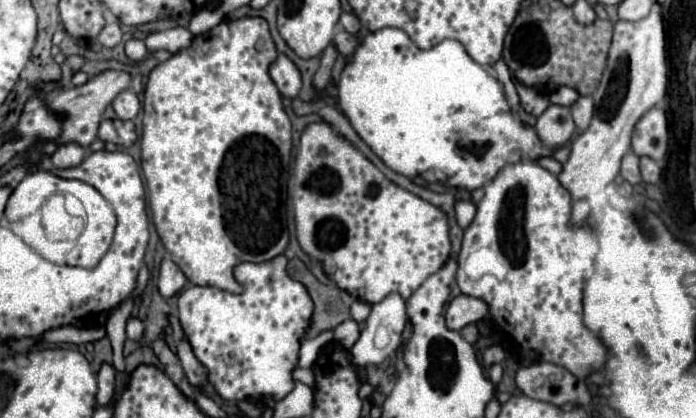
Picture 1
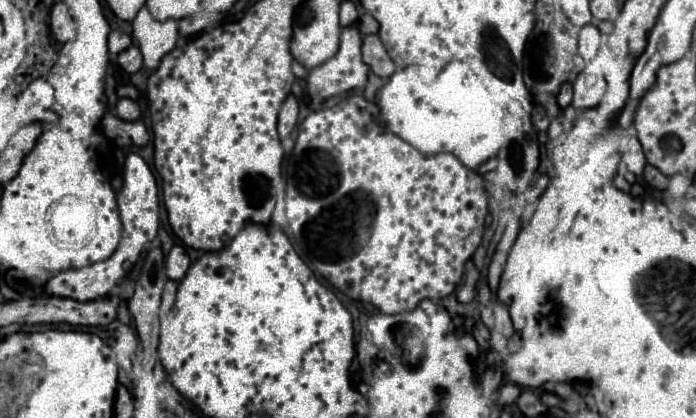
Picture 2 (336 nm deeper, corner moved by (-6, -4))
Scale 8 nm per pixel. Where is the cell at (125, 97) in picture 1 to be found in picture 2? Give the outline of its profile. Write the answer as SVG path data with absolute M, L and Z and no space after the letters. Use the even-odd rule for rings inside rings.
M119 99L119 103L117 103L117 115L121 119L125 119L125 121L135 121L135 119L139 119L139 107L131 99Z

